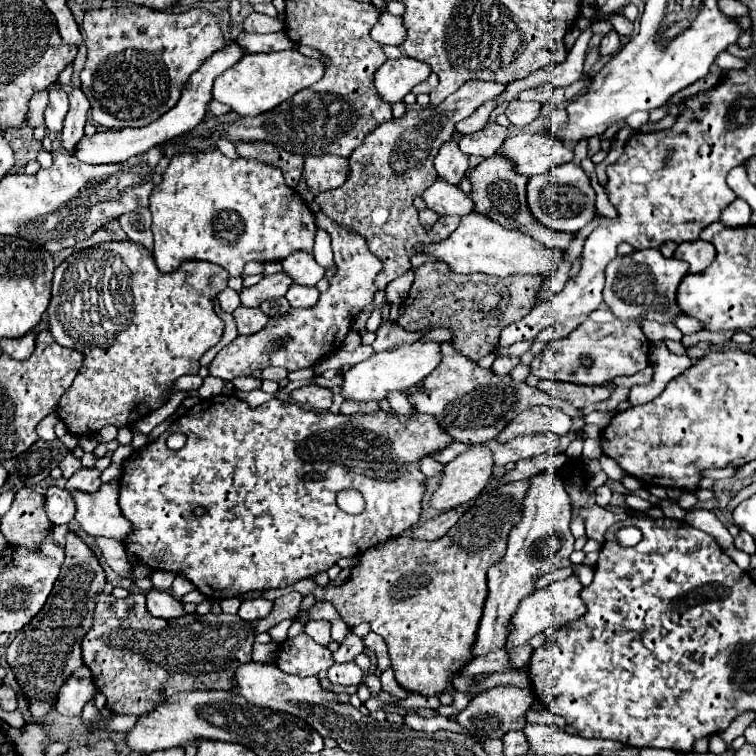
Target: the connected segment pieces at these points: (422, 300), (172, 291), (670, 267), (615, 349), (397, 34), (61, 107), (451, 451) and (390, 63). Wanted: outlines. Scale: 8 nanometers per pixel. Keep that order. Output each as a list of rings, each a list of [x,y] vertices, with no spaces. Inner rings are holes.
[[[428,261],[422,267],[416,269],[414,273],[414,283],[410,293],[406,295],[406,299],[402,301],[404,313],[398,319],[398,325],[406,331],[424,331],[424,329],[436,329],[436,327],[446,327],[454,333],[452,337],[452,345],[456,347],[456,351],[460,351],[464,357],[468,357],[470,361],[478,361],[484,355],[492,353],[498,347],[500,341],[500,333],[506,325],[520,321],[522,317],[526,317],[538,303],[538,293],[542,289],[544,283],[544,275],[510,275],[504,279],[492,277],[492,275],[452,275],[452,271],[448,271],[448,267],[444,267],[444,263],[436,263],[436,261]]]
[[[130,239],[104,241],[74,251],[64,259],[56,267],[52,281],[52,299],[48,307],[50,333],[60,345],[80,351],[88,367],[80,369],[56,409],[68,431],[90,435],[104,425],[132,427],[166,401],[164,391],[174,379],[180,375],[196,375],[200,357],[220,341],[224,331],[224,321],[216,315],[214,301],[218,293],[228,287],[228,277],[228,271],[208,261],[184,261],[176,271],[162,273],[152,253]]]
[[[658,249],[634,251],[632,255],[618,255],[606,267],[604,303],[618,319],[652,319],[658,323],[670,323],[680,313],[676,307],[676,287],[688,273],[688,265],[674,257],[664,257]]]
[[[586,319],[566,339],[552,341],[540,355],[530,363],[530,373],[538,379],[558,379],[580,385],[608,385],[618,375],[634,375],[646,369],[650,353],[650,341],[636,323],[614,321],[596,323]]]
[[[388,11],[382,13],[380,19],[378,19],[378,23],[372,27],[370,35],[380,45],[384,45],[384,43],[388,43],[388,45],[400,45],[404,41],[402,17],[394,17]]]
[[[62,89],[50,91],[50,103],[48,103],[48,109],[46,109],[46,127],[48,127],[50,133],[62,131],[68,107],[70,107],[68,95]]]
[[[454,442],[451,446],[436,452],[432,455],[432,457],[437,460],[438,462],[442,464],[447,464],[450,461],[452,461],[455,457],[457,457],[459,454],[465,452],[468,448],[470,448],[469,445],[466,445],[461,442]]]
[[[402,55],[400,59],[388,59],[384,65],[376,69],[374,85],[384,101],[396,103],[402,101],[414,85],[424,81],[430,75],[430,71],[432,69],[426,61]]]

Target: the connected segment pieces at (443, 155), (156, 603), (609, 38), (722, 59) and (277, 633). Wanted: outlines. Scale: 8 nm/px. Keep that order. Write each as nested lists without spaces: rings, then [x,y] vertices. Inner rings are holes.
[[[450,139],[440,147],[440,151],[434,159],[434,169],[436,169],[438,177],[444,177],[450,183],[458,185],[468,169],[468,155],[464,155],[460,151],[458,143],[454,139]]]
[[[148,591],[146,593],[146,607],[154,617],[162,617],[162,619],[176,619],[176,617],[184,617],[186,611],[182,607],[182,603],[168,595],[166,591]]]
[[[610,31],[602,37],[602,43],[600,43],[600,53],[602,55],[614,55],[620,51],[620,37],[616,31]]]
[[[724,51],[716,57],[712,67],[720,67],[720,69],[742,69],[746,66],[746,63],[746,59],[736,57]]]
[[[284,620],[270,629],[268,633],[272,639],[272,642],[283,643],[286,641],[286,639],[288,639],[288,630],[292,623],[292,620]]]

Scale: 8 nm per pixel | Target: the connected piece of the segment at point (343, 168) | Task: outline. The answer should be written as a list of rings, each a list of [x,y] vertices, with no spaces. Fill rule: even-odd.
[[[338,155],[308,157],[304,163],[304,179],[312,195],[340,187],[346,181],[346,177],[348,177],[348,159],[344,157]]]

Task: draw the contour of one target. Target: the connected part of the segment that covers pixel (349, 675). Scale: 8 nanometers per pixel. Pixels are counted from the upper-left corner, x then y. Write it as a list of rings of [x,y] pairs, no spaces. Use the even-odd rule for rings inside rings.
[[[336,663],[328,669],[328,679],[334,685],[358,685],[362,671],[356,663]]]

